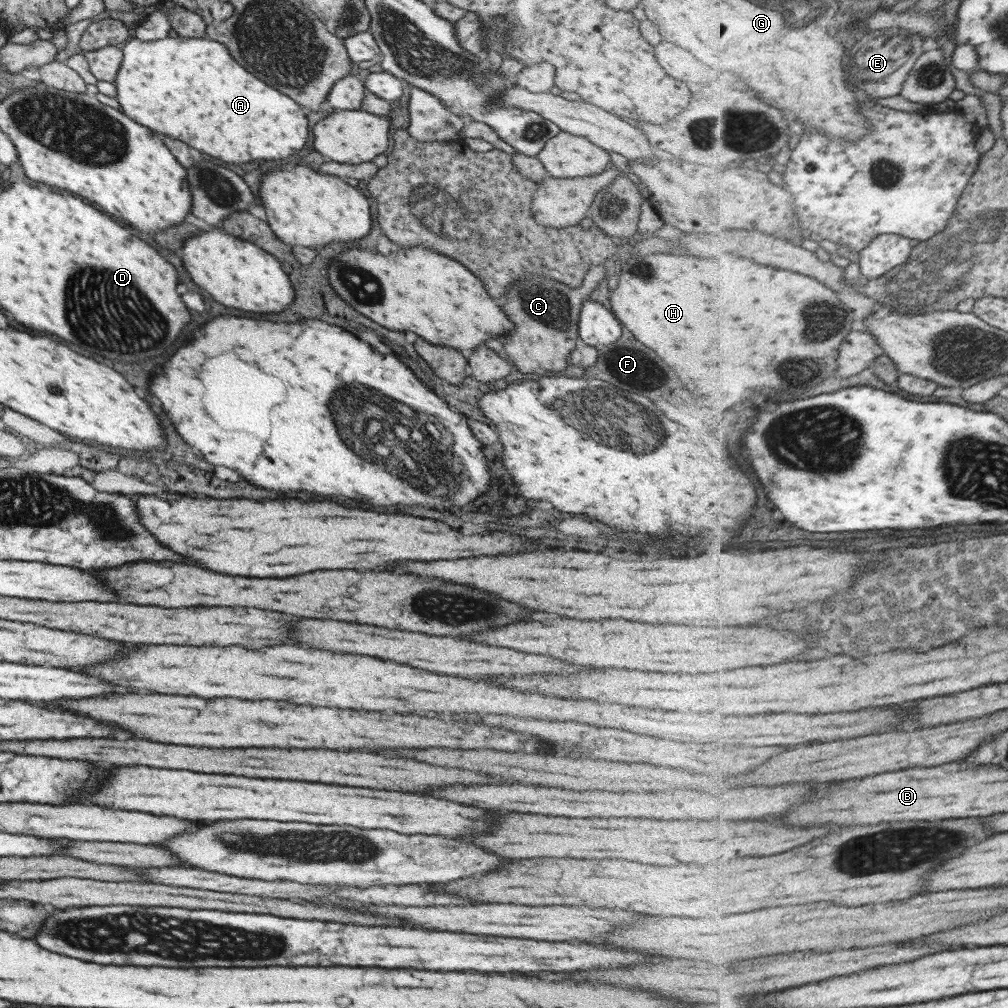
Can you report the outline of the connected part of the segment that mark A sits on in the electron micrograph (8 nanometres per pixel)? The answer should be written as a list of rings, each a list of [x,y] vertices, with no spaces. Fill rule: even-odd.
[[[208,37],[204,38],[167,38],[161,40],[154,40],[150,42],[130,39],[124,42],[122,46],[123,61],[118,71],[115,85],[117,88],[117,99],[120,103],[120,110],[131,118],[136,120],[138,124],[150,128],[152,132],[158,132],[158,134],[164,134],[164,136],[170,136],[170,138],[176,138],[180,142],[186,142],[188,146],[204,152],[204,154],[210,154],[214,158],[220,158],[224,162],[234,162],[234,164],[242,164],[242,162],[250,162],[250,160],[278,160],[278,158],[288,158],[292,156],[296,150],[302,150],[304,144],[308,142],[308,118],[306,114],[302,112],[302,106],[298,106],[292,98],[280,94],[278,90],[274,88],[268,88],[268,84],[260,82],[258,78],[254,78],[250,72],[246,72],[244,68],[240,68],[240,64],[236,64],[236,60],[232,60],[232,55],[224,45],[209,40]]]

